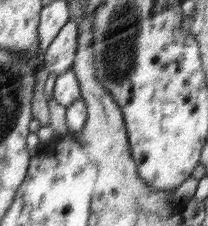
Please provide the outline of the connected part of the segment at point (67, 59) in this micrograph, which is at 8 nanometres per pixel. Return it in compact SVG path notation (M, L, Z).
M70 19L45 52L43 62L47 70L55 75L61 75L73 67L77 53L77 36L79 36L77 22Z

